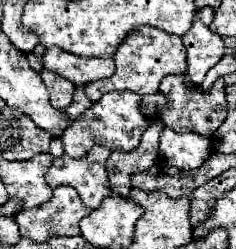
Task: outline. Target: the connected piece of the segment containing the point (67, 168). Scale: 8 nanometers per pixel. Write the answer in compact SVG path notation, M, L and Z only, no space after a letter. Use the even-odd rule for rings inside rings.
M92 148L88 156L78 160L66 154L58 156L46 174L46 182L50 188L58 188L60 184L76 188L82 202L94 210L110 194L106 172L106 160L110 154L108 148Z

